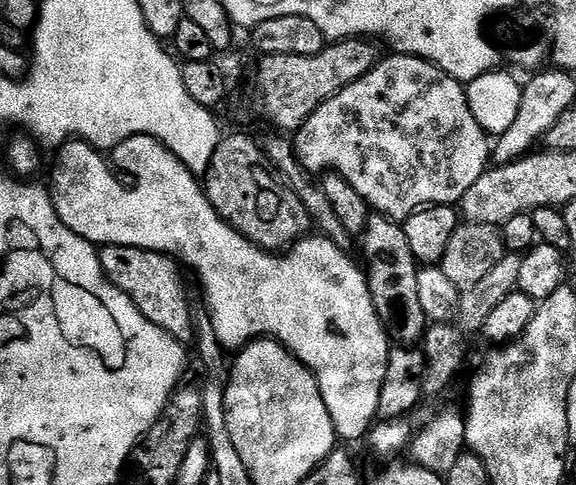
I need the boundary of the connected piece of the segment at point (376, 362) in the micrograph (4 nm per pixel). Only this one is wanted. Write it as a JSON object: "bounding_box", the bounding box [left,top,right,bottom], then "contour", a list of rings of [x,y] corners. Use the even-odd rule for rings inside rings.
{"bounding_box":[50,135,390,441],"contour":[[[134,135],[130,139],[118,143],[110,150],[110,157],[112,157],[113,163],[116,164],[115,168],[117,170],[136,175],[136,185],[132,189],[127,189],[120,184],[116,178],[116,173],[113,170],[108,170],[107,163],[100,158],[103,156],[97,150],[93,149],[92,146],[87,145],[85,141],[79,139],[66,141],[55,150],[55,153],[56,162],[52,165],[52,185],[50,184],[50,192],[54,207],[58,211],[58,219],[62,219],[62,223],[66,223],[66,227],[70,227],[70,231],[74,231],[79,237],[92,242],[97,247],[125,245],[126,247],[149,249],[155,253],[167,253],[185,266],[188,264],[196,272],[196,277],[200,280],[201,287],[204,288],[204,301],[208,304],[208,309],[206,309],[207,316],[212,318],[212,326],[216,332],[216,337],[221,345],[224,346],[225,350],[239,351],[257,339],[279,341],[280,344],[291,351],[316,376],[320,394],[330,411],[330,419],[336,428],[337,438],[344,440],[345,437],[348,441],[356,441],[359,437],[360,440],[367,438],[378,417],[378,395],[382,395],[382,379],[386,379],[386,363],[388,362],[390,338],[388,332],[384,330],[384,324],[378,315],[378,311],[374,307],[374,299],[370,295],[370,287],[368,286],[368,278],[365,270],[359,264],[356,266],[344,254],[345,250],[341,246],[335,245],[323,235],[308,235],[297,241],[283,255],[279,252],[268,252],[265,249],[261,249],[254,242],[251,242],[250,239],[244,238],[226,219],[222,219],[222,215],[218,215],[218,211],[214,211],[214,207],[208,201],[208,197],[204,193],[204,186],[198,180],[197,174],[191,173],[157,137]]]}

